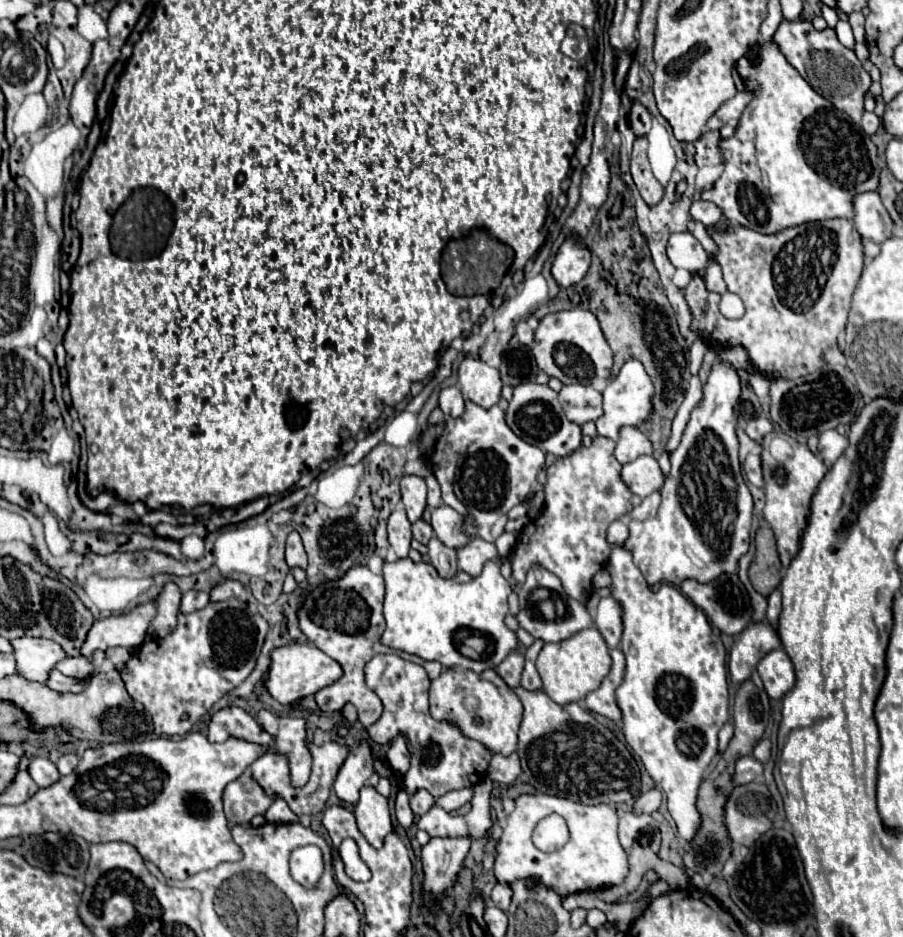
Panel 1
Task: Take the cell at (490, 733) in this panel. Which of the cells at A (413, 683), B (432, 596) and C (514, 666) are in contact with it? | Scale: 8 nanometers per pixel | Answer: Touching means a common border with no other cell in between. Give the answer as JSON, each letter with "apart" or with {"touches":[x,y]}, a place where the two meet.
{"A":{"touches":[451,724]},"B":{"touches":[469,669]},"C":{"touches":[502,679]}}

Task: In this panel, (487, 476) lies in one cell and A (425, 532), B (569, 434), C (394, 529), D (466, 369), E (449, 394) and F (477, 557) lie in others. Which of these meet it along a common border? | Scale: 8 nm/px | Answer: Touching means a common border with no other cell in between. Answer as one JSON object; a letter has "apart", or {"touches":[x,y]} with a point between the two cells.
{"A":"apart","B":{"touches":[519,436]},"C":"apart","D":{"touches":[480,405]},"E":{"touches":[461,414]},"F":{"touches":[483,538]}}

